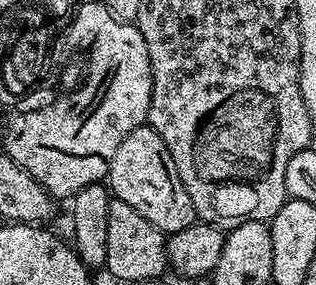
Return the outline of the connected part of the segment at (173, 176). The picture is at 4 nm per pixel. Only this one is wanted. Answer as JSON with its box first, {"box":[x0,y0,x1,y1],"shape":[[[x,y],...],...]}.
{"box":[107,126,196,234],"shape":[[[150,126],[134,128],[129,138],[125,138],[121,146],[117,146],[117,154],[113,154],[110,162],[111,169],[107,172],[110,195],[114,199],[126,202],[128,206],[133,206],[133,210],[137,210],[137,214],[141,214],[145,222],[157,226],[164,234],[185,230],[190,224],[196,223],[195,207],[181,182],[181,174],[177,174],[177,166],[173,166],[173,158],[165,142],[161,142],[161,134],[154,132]]]}

